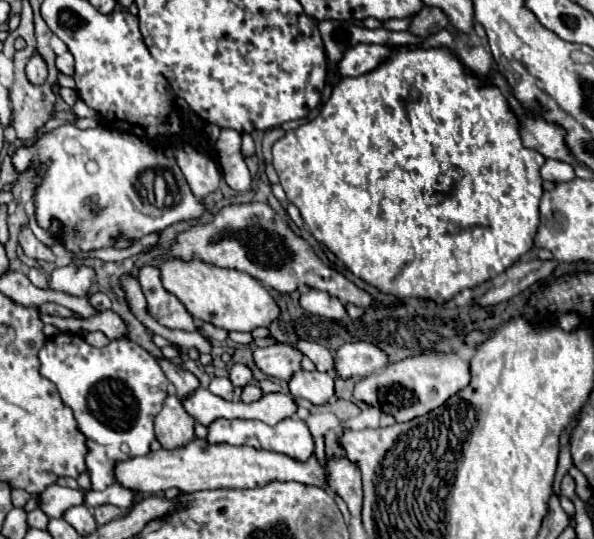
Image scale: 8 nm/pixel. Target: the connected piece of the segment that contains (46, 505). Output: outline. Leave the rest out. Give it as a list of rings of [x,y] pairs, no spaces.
[[[58,484],[48,486],[48,490],[40,494],[40,498],[42,498],[40,508],[52,518],[60,518],[68,508],[84,504],[84,492],[80,488],[66,488]]]

